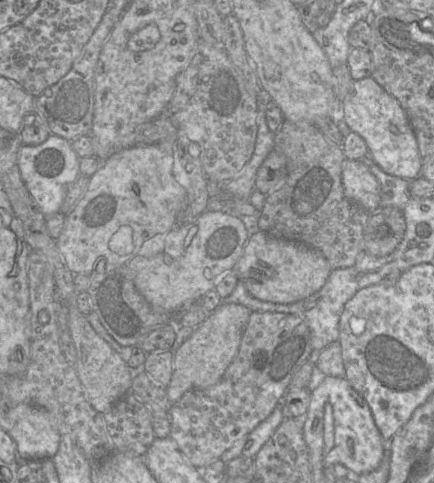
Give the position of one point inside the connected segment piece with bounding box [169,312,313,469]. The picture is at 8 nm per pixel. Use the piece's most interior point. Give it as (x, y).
(205, 423)

